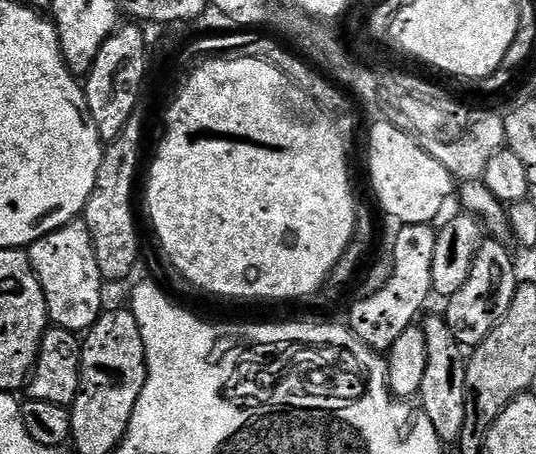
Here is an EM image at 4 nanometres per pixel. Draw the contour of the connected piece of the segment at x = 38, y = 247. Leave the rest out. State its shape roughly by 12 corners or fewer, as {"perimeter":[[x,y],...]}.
{"perimeter":[[82,218],[29,248],[54,326],[86,333],[105,280]]}

